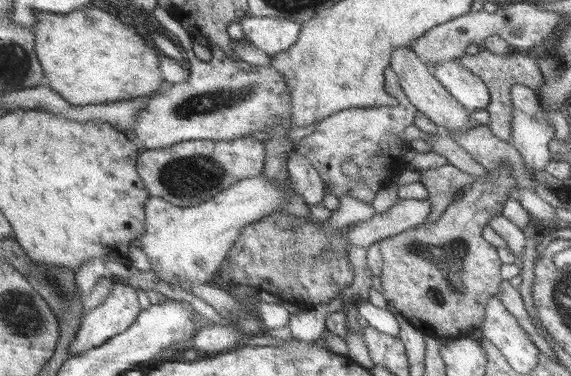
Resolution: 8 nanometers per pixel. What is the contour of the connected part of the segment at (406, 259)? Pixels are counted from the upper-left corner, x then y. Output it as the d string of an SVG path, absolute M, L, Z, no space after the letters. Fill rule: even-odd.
M506 164L492 169L485 179L475 180L466 186L458 200L450 201L444 214L434 223L410 228L398 235L380 240L383 266L380 288L389 306L396 308L408 322L424 334L439 338L458 339L471 335L487 315L488 300L500 292L504 278L500 274L499 250L483 237L483 228L495 214L502 213L502 205L510 198L511 190L518 186L513 170Z

